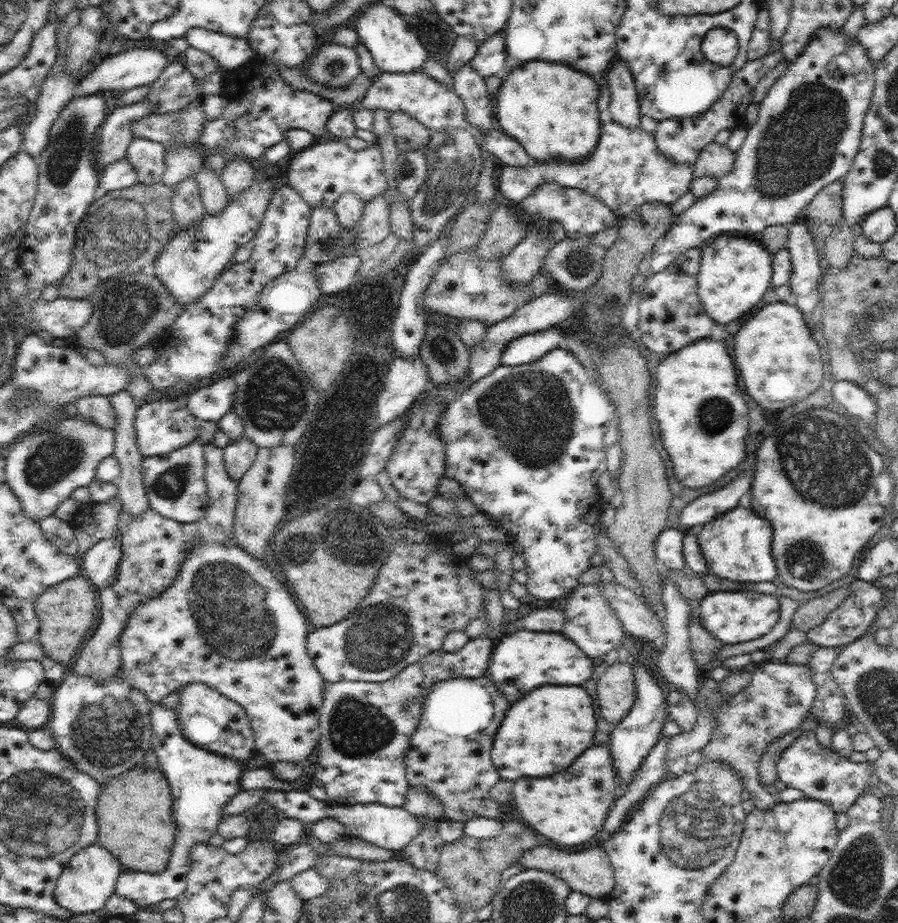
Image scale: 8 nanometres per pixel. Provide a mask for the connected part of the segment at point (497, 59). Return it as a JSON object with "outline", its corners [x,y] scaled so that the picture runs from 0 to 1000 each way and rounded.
{"outline":[[[560,33],[555,34],[552,38],[539,43],[539,47],[532,50],[532,56],[523,68],[537,83],[552,81],[563,70],[566,55],[561,39]]]}

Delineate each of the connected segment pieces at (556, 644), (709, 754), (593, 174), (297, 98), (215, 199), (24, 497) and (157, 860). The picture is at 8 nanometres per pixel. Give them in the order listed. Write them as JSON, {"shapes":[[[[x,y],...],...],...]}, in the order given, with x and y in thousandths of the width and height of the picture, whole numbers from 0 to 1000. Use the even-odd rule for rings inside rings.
{"shapes":[[[[577,683],[563,689],[550,702],[545,722],[548,739],[561,750],[566,761],[575,761],[606,741],[648,741],[661,727],[659,715],[637,693],[617,685],[590,683]]],[[[864,713],[856,714],[836,731],[836,741],[822,752],[813,753],[812,763],[800,767],[800,787],[795,789],[791,804],[782,811],[783,824],[812,828],[826,842],[829,855],[835,859],[841,875],[855,878],[864,873],[866,862],[855,858],[846,845],[846,821],[862,801],[893,788],[910,754],[910,744],[902,722],[871,718]]],[[[678,118],[667,120],[668,150],[658,169],[649,173],[597,174],[592,180],[571,182],[560,180],[557,189],[557,207],[567,219],[579,219],[595,206],[609,198],[620,198],[634,204],[646,204],[673,219],[688,236],[703,233],[718,220],[753,219],[768,207],[773,182],[768,178],[754,178],[739,169],[729,154],[729,144],[719,143],[714,137],[702,139],[682,129]]],[[[285,59],[278,65],[274,65],[263,76],[252,75],[252,93],[247,96],[247,105],[252,107],[249,121],[241,130],[229,130],[225,137],[225,147],[222,160],[227,167],[249,164],[258,165],[265,171],[280,174],[284,178],[293,176],[293,166],[303,157],[313,154],[317,150],[318,142],[323,140],[336,140],[345,143],[352,150],[359,147],[364,141],[364,132],[367,125],[375,118],[367,107],[350,102],[345,99],[329,98],[310,78],[305,69],[297,69],[296,65]],[[258,91],[263,91],[261,104],[256,104]]],[[[227,170],[226,173],[226,180],[224,181],[224,184],[217,190],[218,198],[220,198],[220,203],[223,206],[223,212],[225,216],[225,220],[227,223],[227,226],[229,228],[229,231],[232,232],[244,232],[249,225],[252,225],[253,220],[255,219],[255,210],[252,207],[251,200],[246,197],[245,190],[243,186],[239,186],[238,184],[234,184],[232,180],[229,179],[229,176],[227,176],[229,171]]],[[[76,452],[68,456],[58,456],[49,465],[33,468],[13,479],[4,490],[6,521],[20,541],[31,560],[45,566],[47,562],[61,557],[66,546],[79,537],[85,529],[97,527],[107,519],[107,509],[111,498],[127,490],[128,471],[122,464],[104,459],[94,452]]],[[[157,829],[120,843],[111,849],[111,862],[107,871],[110,895],[107,913],[120,919],[141,943],[167,947],[183,945],[196,910],[192,870],[188,847],[176,833],[165,834]]]]}

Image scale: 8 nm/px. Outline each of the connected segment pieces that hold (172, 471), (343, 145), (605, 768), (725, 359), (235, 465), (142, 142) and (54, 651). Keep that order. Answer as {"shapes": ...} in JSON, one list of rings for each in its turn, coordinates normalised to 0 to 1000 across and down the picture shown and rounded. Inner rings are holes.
{"shapes":[[[[222,475],[186,493],[159,494],[158,518],[166,548],[180,559],[199,567],[223,563],[233,546],[232,530],[227,521],[228,509],[227,480]]],[[[382,148],[362,156],[352,154],[330,167],[316,195],[349,225],[356,223],[370,225],[385,208],[396,209],[401,216],[406,217],[406,220],[413,219],[416,213],[428,210],[431,204],[427,168],[421,157],[412,156],[408,161],[394,164],[389,160],[386,151],[383,152]]],[[[677,805],[655,810],[639,823],[637,830],[621,836],[619,841],[575,845],[572,847],[572,869],[588,893],[592,893],[601,904],[617,910],[619,914],[641,917],[650,912],[663,912],[670,899],[677,880],[686,869],[688,854],[687,835]]],[[[777,368],[744,385],[731,399],[731,426],[728,427],[728,449],[735,459],[739,485],[751,502],[749,511],[755,522],[766,529],[780,529],[797,522],[811,510],[824,504],[831,495],[831,470],[834,466],[833,439],[820,418],[817,390],[811,384],[806,371]]],[[[269,471],[265,478],[261,478],[261,480],[248,485],[249,503],[258,519],[267,522],[272,512],[285,498],[287,486],[287,482],[274,471]]],[[[147,148],[140,171],[153,185],[154,199],[170,202],[179,198],[185,165],[183,155],[174,155],[160,148]]],[[[85,624],[53,636],[38,653],[38,661],[43,671],[43,696],[49,702],[50,710],[65,715],[72,724],[79,723],[86,711],[85,704],[92,701],[91,693],[105,674],[105,639],[96,627]]]]}

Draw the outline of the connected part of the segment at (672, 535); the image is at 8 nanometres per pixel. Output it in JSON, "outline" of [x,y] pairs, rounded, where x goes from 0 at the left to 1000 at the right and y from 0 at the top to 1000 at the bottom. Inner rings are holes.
{"outline":[[[741,572],[729,589],[731,605],[736,614],[759,618],[763,613],[761,601],[761,583],[764,580],[758,573]]]}

